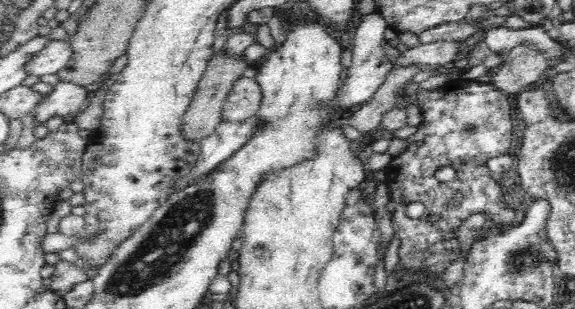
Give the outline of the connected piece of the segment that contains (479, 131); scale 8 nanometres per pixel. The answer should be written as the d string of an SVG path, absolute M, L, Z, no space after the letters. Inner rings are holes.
M466 81L461 86L457 88L446 88L441 87L434 91L427 90L419 90L417 93L418 105L422 110L422 119L423 122L419 125L418 130L409 138L406 139L408 142L408 147L403 154L392 158L390 162L385 167L386 171L386 184L389 186L389 191L391 194L391 201L395 202L395 211L392 213L392 223L396 228L396 233L398 238L400 239L400 245L398 249L398 257L399 257L399 265L403 267L403 269L415 273L417 271L421 271L423 275L426 273L426 277L431 277L432 279L439 279L440 274L448 268L451 264L453 264L456 259L461 254L461 245L457 241L456 231L459 227L467 220L467 218L475 213L482 213L486 216L487 220L494 221L495 223L501 224L511 224L514 217L515 211L511 209L507 204L504 203L502 188L499 186L498 181L495 181L491 176L491 171L488 170L486 166L487 160L493 159L493 157L499 157L499 155L508 155L512 153L511 151L516 149L513 144L516 144L515 137L515 127L513 126L511 115L510 115L510 101L509 101L509 93L501 92L496 86L492 83L483 83L477 81ZM467 126L473 126L475 129L472 132L467 130ZM441 167L453 167L455 169L455 178L451 181L443 182L439 181L437 177L435 177L435 173L441 169ZM411 203L423 203L423 207L425 207L425 213L419 217L419 219L411 219L409 215L407 215L407 205L411 205ZM431 215L437 215L437 221L429 221L431 219Z

